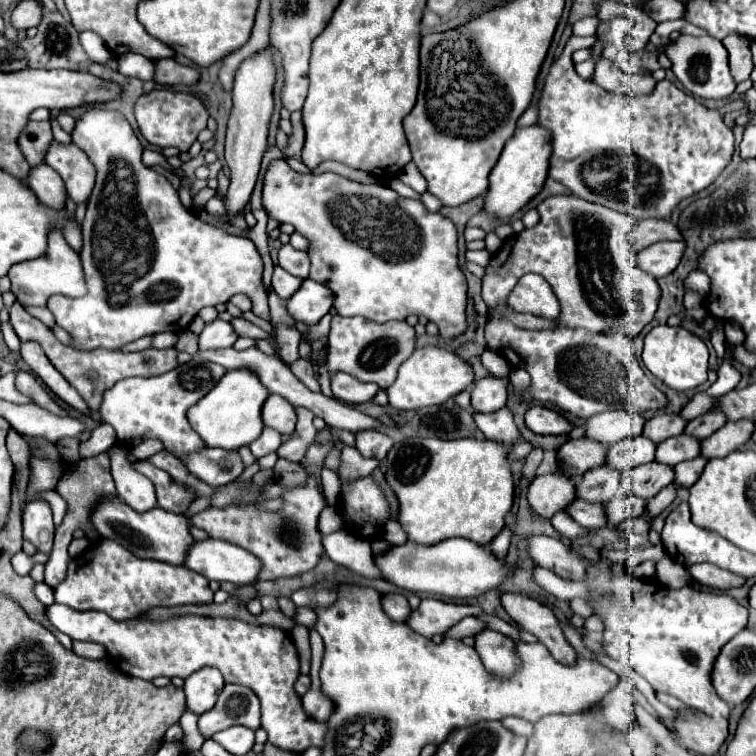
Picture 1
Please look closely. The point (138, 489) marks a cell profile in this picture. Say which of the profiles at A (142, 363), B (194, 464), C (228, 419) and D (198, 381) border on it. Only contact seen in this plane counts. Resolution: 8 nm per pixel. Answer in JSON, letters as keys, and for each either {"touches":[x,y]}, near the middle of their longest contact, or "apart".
{"A":"apart","B":"apart","C":"apart","D":{"touches":[123,446]}}

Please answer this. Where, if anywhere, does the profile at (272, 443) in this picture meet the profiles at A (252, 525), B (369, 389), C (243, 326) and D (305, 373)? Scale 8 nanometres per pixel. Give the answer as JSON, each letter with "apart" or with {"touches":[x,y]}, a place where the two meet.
{"A":"apart","B":"apart","C":"apart","D":"apart"}

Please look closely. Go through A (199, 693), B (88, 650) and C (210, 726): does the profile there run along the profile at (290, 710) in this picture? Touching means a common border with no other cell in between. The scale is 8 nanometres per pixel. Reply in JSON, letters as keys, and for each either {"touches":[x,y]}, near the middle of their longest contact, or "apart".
{"A":{"touches":[208,666]},"B":{"touches":[96,642]},"C":{"touches":[254,692]}}

